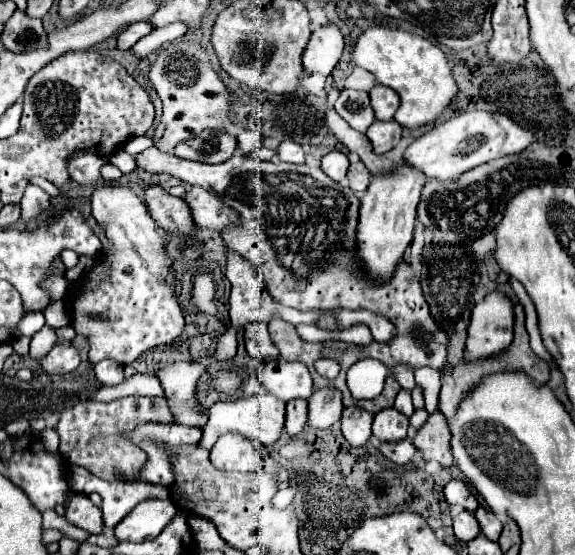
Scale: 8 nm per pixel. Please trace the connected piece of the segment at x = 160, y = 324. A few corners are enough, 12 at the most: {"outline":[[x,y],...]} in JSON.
{"outline":[[98,186],[110,274],[70,294],[90,362],[132,364],[184,330],[160,226]]}

